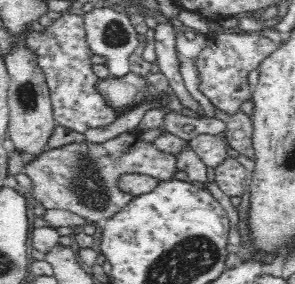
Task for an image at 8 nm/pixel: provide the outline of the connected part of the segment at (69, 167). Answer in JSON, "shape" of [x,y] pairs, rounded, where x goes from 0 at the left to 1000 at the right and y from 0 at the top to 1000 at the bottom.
{"shape":[[[447,447],[427,465],[353,504],[241,504],[190,525],[142,532],[105,570],[85,570],[75,609],[108,634],[105,687],[163,736],[224,736],[285,764],[292,775],[342,785],[393,757],[454,690],[407,669],[397,637],[424,613],[492,613],[536,637],[583,634],[600,606],[600,553],[583,539],[536,532],[522,500],[495,500],[478,468]]]}

